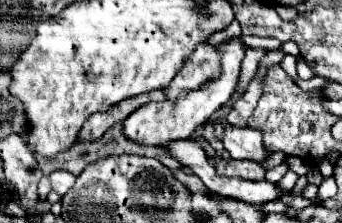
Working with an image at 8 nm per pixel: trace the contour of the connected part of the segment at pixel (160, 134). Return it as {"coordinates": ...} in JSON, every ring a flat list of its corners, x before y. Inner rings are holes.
{"coordinates":[[240,38,218,44,216,46,218,54,220,54,220,76,206,82,206,86,200,86,196,90,190,92,182,92,178,98,174,100,162,100,162,102,148,102,144,106,140,106,136,112,132,112,126,120,124,120,124,134,138,142,138,144,146,144,146,146,164,146,170,140,178,140,178,138,190,138,192,132,202,126,220,106,224,106,232,94,236,92,236,84,238,84,238,76,240,76,240,66,242,66,242,58,246,52,246,46,242,44]]}

